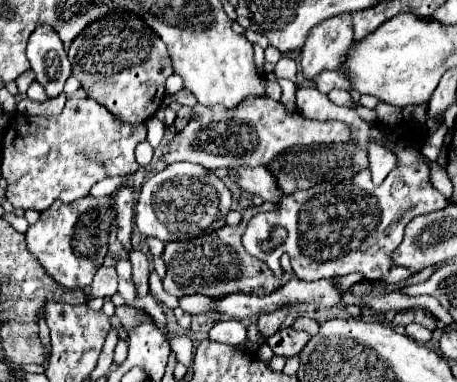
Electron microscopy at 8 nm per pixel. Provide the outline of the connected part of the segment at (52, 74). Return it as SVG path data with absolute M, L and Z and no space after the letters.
M43 25L35 29L27 45L27 57L31 61L35 79L43 85L47 97L57 97L63 93L63 85L71 75L71 65L63 43L53 29Z

